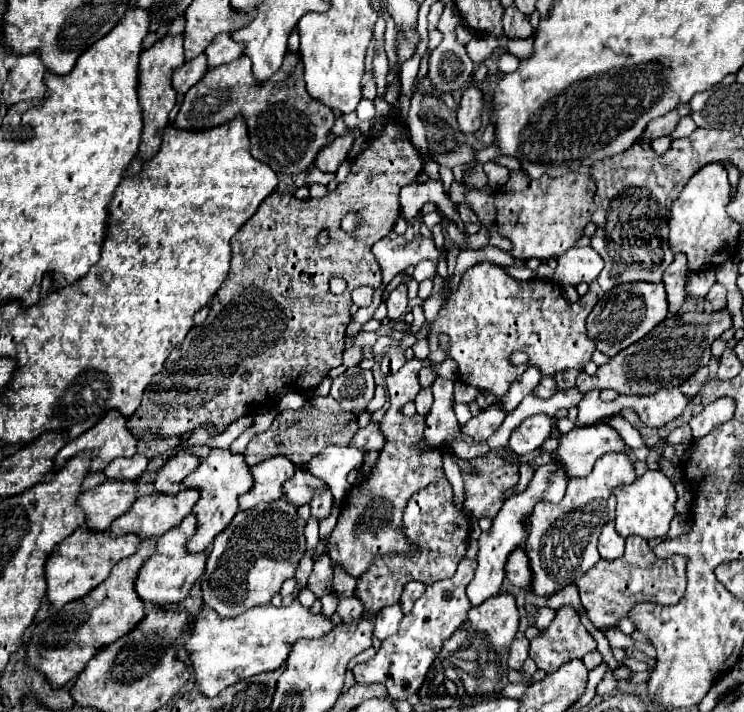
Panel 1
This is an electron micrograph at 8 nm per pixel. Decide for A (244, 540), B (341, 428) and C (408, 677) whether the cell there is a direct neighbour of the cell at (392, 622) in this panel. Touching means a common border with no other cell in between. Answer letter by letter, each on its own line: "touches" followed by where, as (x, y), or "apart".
A: apart
B: apart
C: touches (396, 631)

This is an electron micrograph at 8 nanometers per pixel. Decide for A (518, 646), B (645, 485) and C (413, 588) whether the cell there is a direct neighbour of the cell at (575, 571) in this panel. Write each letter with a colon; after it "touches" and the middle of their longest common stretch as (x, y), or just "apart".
A: apart
B: touches (615, 495)
C: apart

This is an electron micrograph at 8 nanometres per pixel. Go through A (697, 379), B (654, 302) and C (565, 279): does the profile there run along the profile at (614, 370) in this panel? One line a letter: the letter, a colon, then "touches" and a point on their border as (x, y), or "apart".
A: touches (692, 373)
B: touches (640, 339)
C: apart

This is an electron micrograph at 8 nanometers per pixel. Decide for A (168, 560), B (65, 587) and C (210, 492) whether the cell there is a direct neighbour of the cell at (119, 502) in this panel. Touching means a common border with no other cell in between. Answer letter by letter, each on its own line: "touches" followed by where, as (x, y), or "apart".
A: apart
B: touches (94, 531)
C: apart

